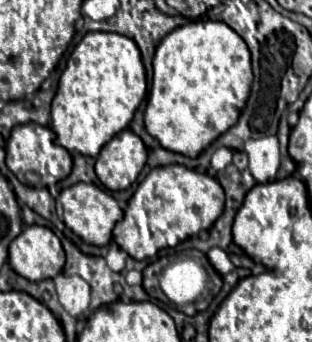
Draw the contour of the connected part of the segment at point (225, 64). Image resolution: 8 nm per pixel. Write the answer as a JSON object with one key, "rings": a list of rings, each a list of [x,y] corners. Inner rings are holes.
{"rings":[[[194,20],[174,28],[156,48],[154,54],[154,78],[144,112],[146,130],[166,148],[190,158],[196,158],[212,140],[224,134],[238,122],[240,112],[250,94],[252,86],[252,62],[246,42],[224,22],[216,20]]]}

